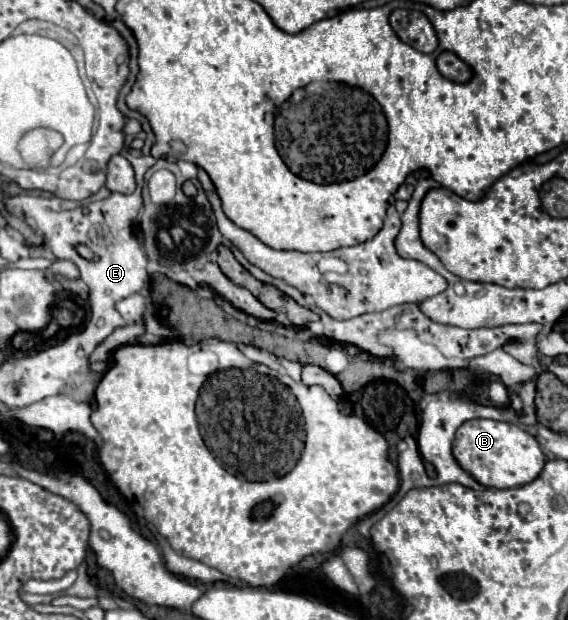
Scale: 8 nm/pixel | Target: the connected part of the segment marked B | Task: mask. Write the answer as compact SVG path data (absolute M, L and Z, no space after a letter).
M467 420L455 436L453 456L457 464L487 488L517 488L533 482L545 464L539 442L515 424L497 420Z

